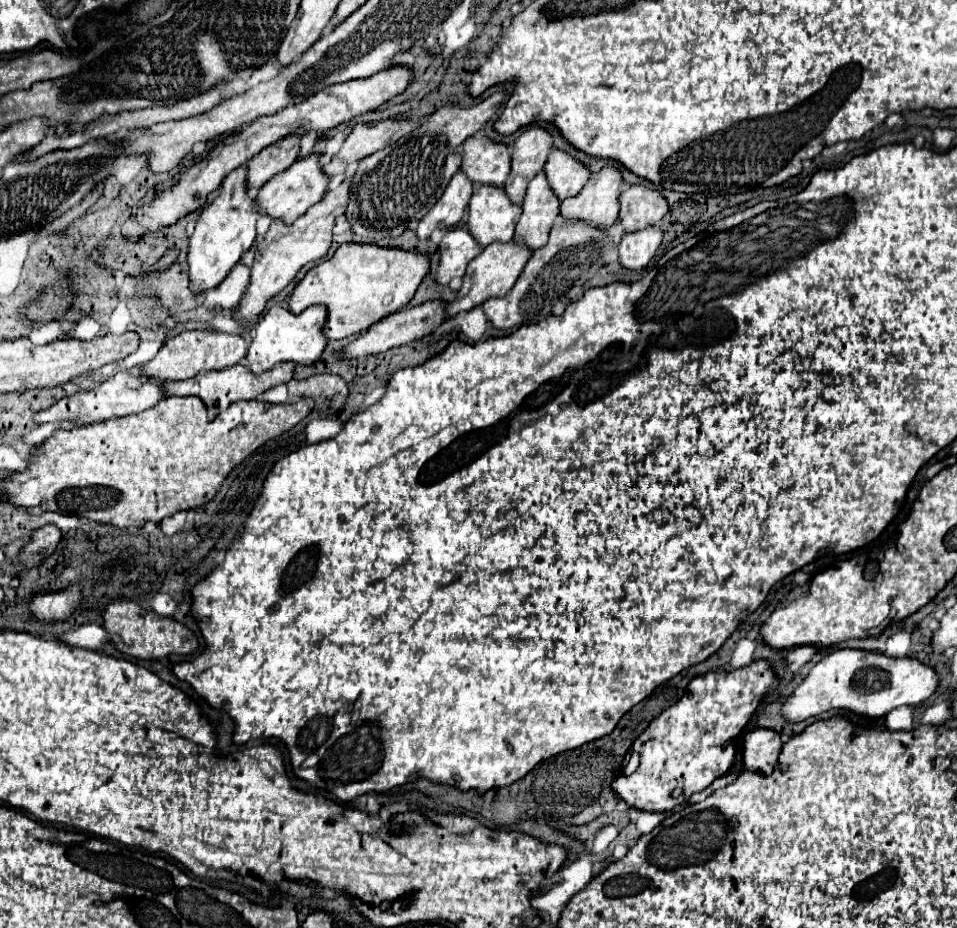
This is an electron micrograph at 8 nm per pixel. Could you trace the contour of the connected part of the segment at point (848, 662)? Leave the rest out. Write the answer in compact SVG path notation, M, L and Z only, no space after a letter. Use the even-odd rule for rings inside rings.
M838 649L812 667L802 685L798 685L798 689L784 703L782 715L788 721L804 721L824 711L846 709L876 719L896 707L918 705L926 701L930 695L934 695L938 683L938 673L916 657L894 659L876 651Z

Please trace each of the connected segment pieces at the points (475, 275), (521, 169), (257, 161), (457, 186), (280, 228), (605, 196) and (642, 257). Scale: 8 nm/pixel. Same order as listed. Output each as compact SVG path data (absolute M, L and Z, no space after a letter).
M496 241L496 243L490 243L488 247L484 247L482 253L476 259L472 259L472 263L468 265L464 285L458 291L458 297L448 305L448 317L456 317L460 311L466 311L466 309L480 305L488 297L506 295L512 289L512 285L516 283L516 279L520 277L530 255L532 255L530 247L526 247L522 241L508 241L508 243Z
M534 125L516 139L512 151L512 171L504 183L504 189L512 201L524 201L528 183L544 169L550 151L552 133L544 127Z
M300 129L300 131L280 139L280 143L272 143L272 147L266 147L260 155L250 159L250 163L248 163L248 167L250 167L248 185L260 189L276 173L288 169L300 153L300 137L302 135L304 135L304 131Z
M460 169L448 183L442 197L436 201L436 205L424 215L424 219L418 223L416 235L420 239L428 239L430 233L438 227L454 227L460 223L464 215L464 207L468 205L474 191L474 183L464 175Z
M352 177L344 179L344 183L340 183L340 187L330 191L316 207L312 207L312 211L308 211L308 215L302 215L300 219L296 219L296 223L286 225L282 219L272 221L266 237L262 239L262 243L256 249L250 287L238 305L238 311L240 311L236 315L238 323L256 321L260 317L260 313L264 311L268 299L272 295L280 293L296 277L296 273L300 271L302 265L326 255L326 251L332 245L332 229L334 229L336 217L340 217L346 211L350 189L352 189Z
M614 165L602 167L602 171L592 173L590 181L576 197L562 201L562 215L582 219L588 223L610 227L620 211L620 185L622 173Z
M650 225L646 229L626 233L618 245L620 263L628 269L642 269L650 263L656 249L660 247L664 237L664 231Z

